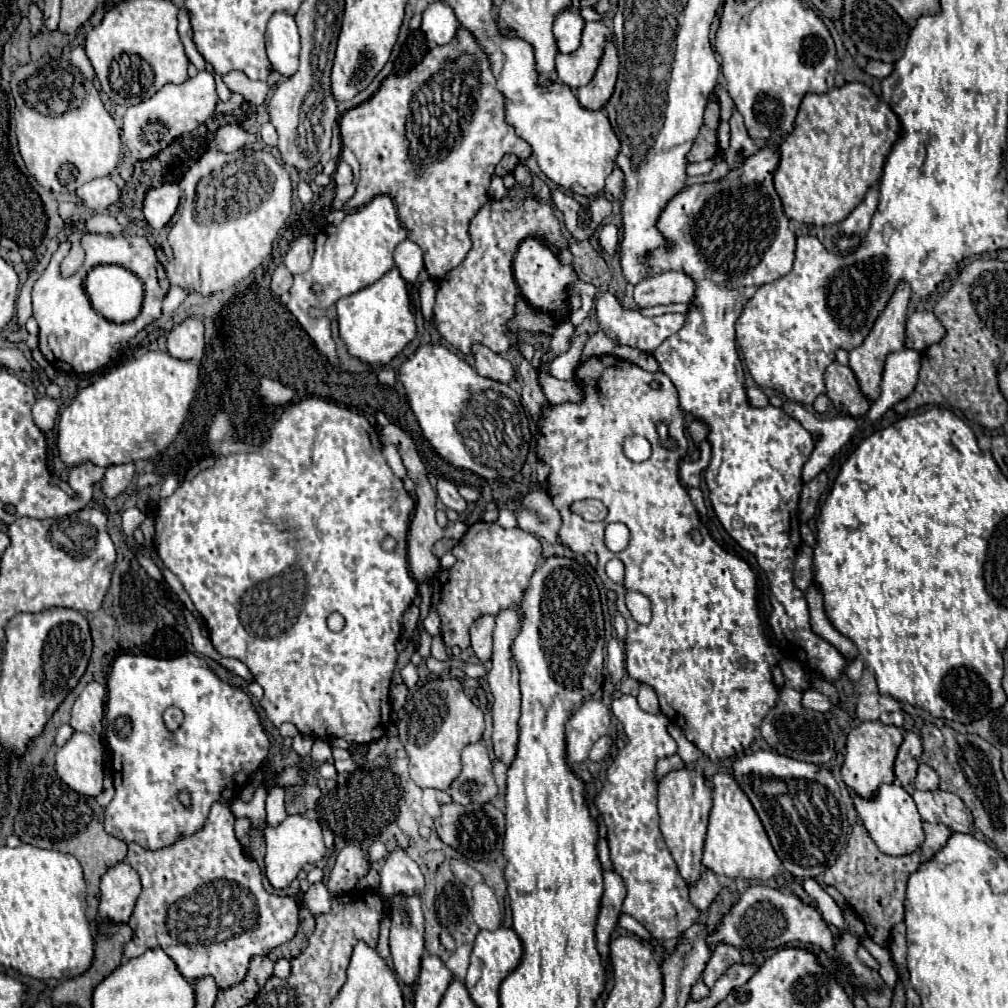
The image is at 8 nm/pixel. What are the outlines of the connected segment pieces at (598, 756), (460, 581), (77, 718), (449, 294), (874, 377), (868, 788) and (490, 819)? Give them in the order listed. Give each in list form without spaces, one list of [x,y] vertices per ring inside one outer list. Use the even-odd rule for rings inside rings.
[[[610,735],[600,737],[600,739],[592,745],[588,759],[590,759],[590,761],[602,761],[602,759],[608,755],[610,747],[612,747],[612,737],[610,737]]]
[[[478,521],[468,527],[466,535],[452,549],[456,563],[448,571],[438,571],[430,579],[432,609],[440,617],[442,639],[446,647],[458,645],[468,649],[470,625],[484,613],[496,615],[500,609],[516,605],[528,585],[538,561],[542,557],[540,541],[522,529],[504,529],[498,523]]]
[[[96,681],[88,683],[72,707],[72,717],[70,717],[72,729],[74,725],[100,725],[104,713],[104,699],[106,699],[104,685]]]
[[[520,161],[512,173],[516,179],[514,187],[510,187],[502,199],[488,199],[488,203],[472,217],[472,249],[466,259],[438,283],[434,303],[436,331],[464,355],[474,355],[472,347],[476,343],[486,345],[498,355],[512,349],[508,321],[516,317],[518,287],[512,275],[512,259],[518,245],[526,237],[534,237],[558,251],[570,247],[552,205],[542,201],[534,191],[532,173],[526,163]]]
[[[900,281],[898,287],[894,289],[890,301],[886,303],[886,309],[878,315],[878,321],[874,321],[874,329],[870,329],[866,341],[850,351],[850,369],[854,371],[864,395],[868,399],[878,399],[880,395],[880,377],[882,377],[882,367],[884,367],[884,357],[892,351],[904,349],[904,323],[906,323],[906,309],[910,301],[910,285],[906,281]]]
[[[864,721],[858,727],[850,729],[848,739],[846,739],[846,757],[844,757],[844,765],[842,765],[842,779],[846,783],[848,789],[852,789],[856,795],[860,797],[872,797],[874,791],[882,785],[882,783],[894,783],[894,759],[896,753],[902,745],[902,731],[896,725],[884,725],[882,721]]]
[[[448,803],[448,805],[440,805],[442,815],[434,819],[434,829],[438,833],[438,837],[442,839],[442,843],[446,843],[448,847],[452,847],[454,851],[458,851],[464,859],[468,861],[494,861],[500,853],[502,853],[502,833],[504,833],[504,813],[492,805],[456,805],[456,803]]]

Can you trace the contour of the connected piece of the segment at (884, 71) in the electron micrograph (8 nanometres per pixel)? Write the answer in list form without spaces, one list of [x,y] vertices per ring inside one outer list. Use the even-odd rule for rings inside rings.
[[[868,61],[866,67],[864,67],[864,71],[866,71],[868,75],[874,75],[874,77],[878,77],[878,79],[888,77],[888,75],[892,73],[892,69],[894,69],[894,65],[888,65],[888,63],[882,63],[882,61]]]

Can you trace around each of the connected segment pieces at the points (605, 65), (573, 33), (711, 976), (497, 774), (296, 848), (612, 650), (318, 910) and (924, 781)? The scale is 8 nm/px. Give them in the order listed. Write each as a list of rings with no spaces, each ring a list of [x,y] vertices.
[[[608,43],[594,79],[576,91],[578,101],[582,101],[582,105],[586,105],[586,109],[604,109],[606,101],[610,101],[610,97],[612,97],[614,83],[618,77],[618,67],[620,67],[620,63],[618,63],[616,49],[612,43]]]
[[[562,11],[556,21],[554,21],[554,37],[560,53],[574,53],[580,45],[580,35],[582,35],[584,19],[580,17],[578,11]]]
[[[720,943],[720,945],[712,951],[712,957],[710,957],[710,961],[708,961],[708,965],[706,965],[704,973],[702,973],[702,981],[704,981],[708,987],[712,987],[712,985],[718,981],[718,977],[720,977],[732,963],[740,963],[740,961],[742,961],[742,955],[740,955],[740,951],[738,951],[736,947],[726,945],[726,943]]]
[[[494,761],[494,779],[496,779],[496,785],[498,785],[498,797],[502,797],[502,789],[506,789],[506,765],[500,763],[500,761]]]
[[[288,815],[280,825],[264,823],[264,839],[266,839],[266,877],[274,889],[286,889],[304,865],[314,865],[326,855],[326,847],[322,841],[322,829],[318,821],[310,821],[304,815]]]
[[[618,639],[608,641],[608,665],[606,665],[606,669],[616,685],[624,673],[624,649],[622,649]]]
[[[314,883],[304,893],[304,907],[316,917],[330,911],[330,893],[324,883]]]
[[[920,763],[914,787],[920,789],[920,791],[934,791],[934,789],[938,789],[938,775],[936,775],[936,771],[930,765]]]

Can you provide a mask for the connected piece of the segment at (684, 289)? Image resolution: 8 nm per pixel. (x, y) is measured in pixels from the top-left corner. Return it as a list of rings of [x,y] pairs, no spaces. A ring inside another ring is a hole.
[[[676,271],[650,275],[634,287],[634,301],[640,309],[654,305],[688,303],[694,297],[694,281]]]

